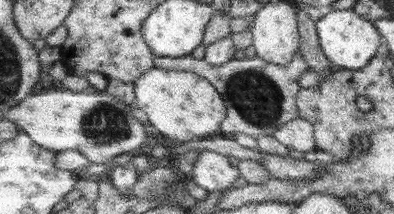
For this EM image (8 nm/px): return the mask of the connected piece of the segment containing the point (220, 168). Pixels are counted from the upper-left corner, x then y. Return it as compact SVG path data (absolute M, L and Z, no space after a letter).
M203 150L195 163L191 178L195 184L208 192L215 192L230 188L238 175L238 170L231 166L226 156L211 150Z

